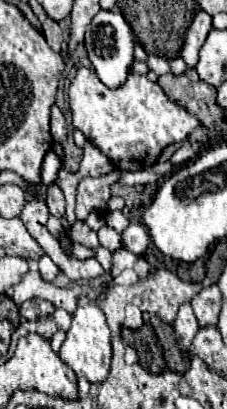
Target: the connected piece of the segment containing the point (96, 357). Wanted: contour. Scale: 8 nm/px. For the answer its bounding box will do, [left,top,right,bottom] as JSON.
[60,298,112,384]

